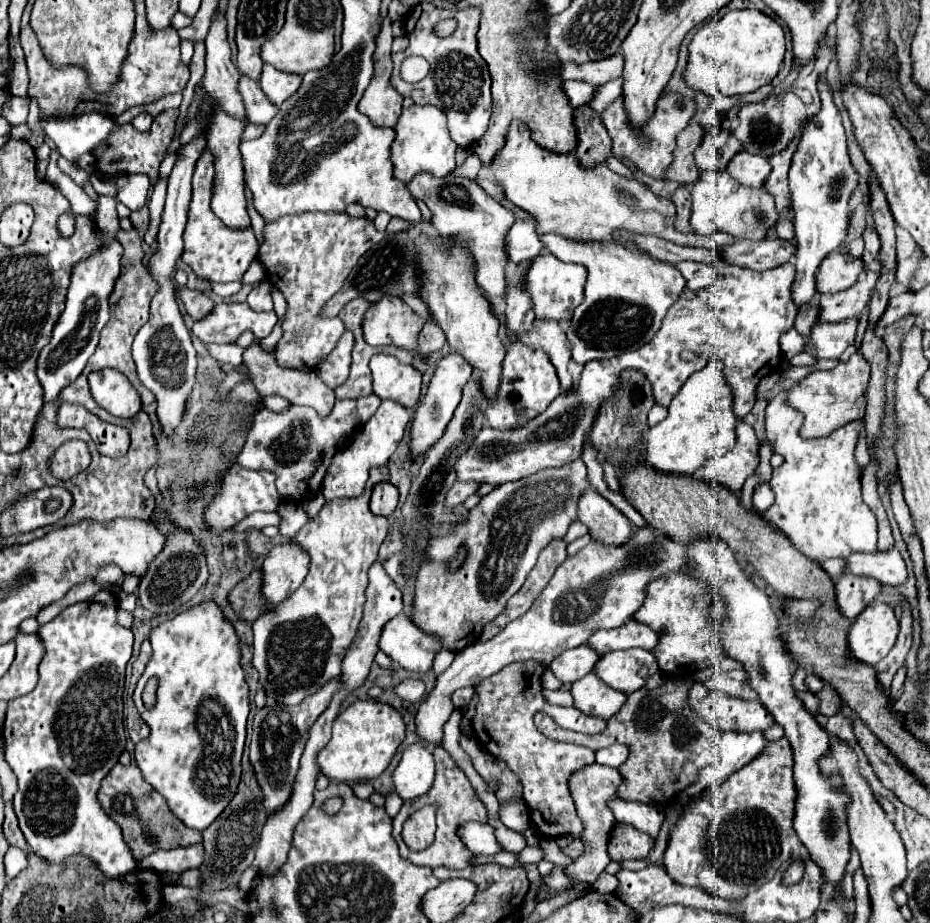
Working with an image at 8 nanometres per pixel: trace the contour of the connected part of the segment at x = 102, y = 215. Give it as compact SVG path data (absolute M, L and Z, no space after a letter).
M99 197L99 207L97 207L97 225L109 233L109 237L115 237L115 231L119 229L119 217L115 211L115 197Z

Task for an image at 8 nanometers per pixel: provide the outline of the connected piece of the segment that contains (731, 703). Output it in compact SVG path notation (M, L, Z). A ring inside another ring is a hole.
M709 693L703 701L691 701L691 707L709 723L717 721L721 731L767 731L775 725L773 715L759 701L735 699L725 693Z

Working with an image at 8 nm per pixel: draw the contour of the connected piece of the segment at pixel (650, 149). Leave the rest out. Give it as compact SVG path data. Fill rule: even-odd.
M663 91L657 99L657 109L653 111L653 117L645 121L645 133L635 137L633 129L629 129L629 121L625 121L625 105L621 105L621 95L601 113L601 121L609 131L609 137L613 139L613 155L617 159L629 159L639 171L647 173L653 179L665 181L665 169L673 163L673 149L677 147L675 137L689 125L689 119L695 115L695 99L685 97L677 91Z

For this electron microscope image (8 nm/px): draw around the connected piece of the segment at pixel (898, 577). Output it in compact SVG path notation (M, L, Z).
M897 549L883 553L853 553L847 559L847 573L867 575L883 585L903 585L907 581L905 561Z

